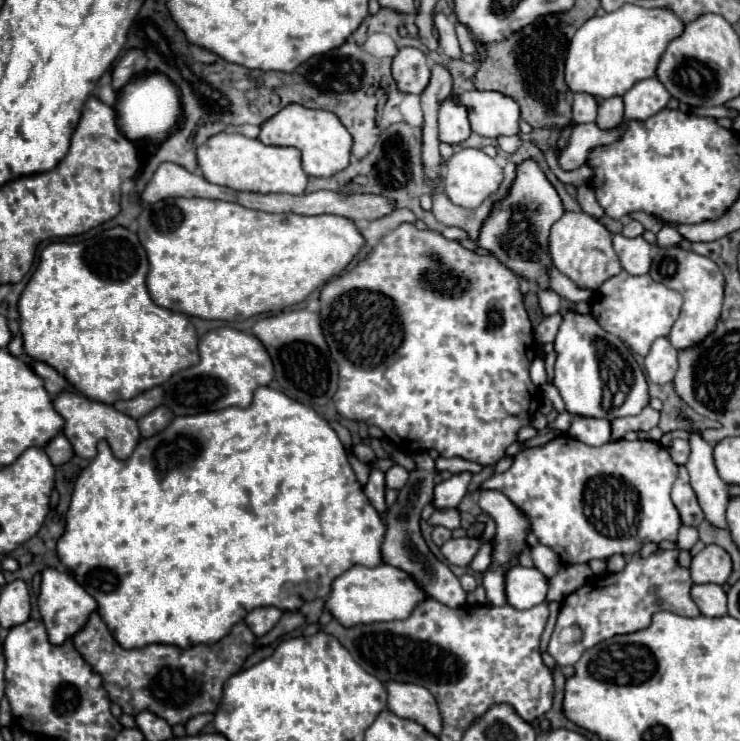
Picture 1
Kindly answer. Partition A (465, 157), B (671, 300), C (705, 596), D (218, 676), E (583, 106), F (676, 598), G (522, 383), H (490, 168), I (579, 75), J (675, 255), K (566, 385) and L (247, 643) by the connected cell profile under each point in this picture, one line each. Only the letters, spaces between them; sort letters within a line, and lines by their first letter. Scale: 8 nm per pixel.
A H
B
C
D L
E
F
G
I
J
K

